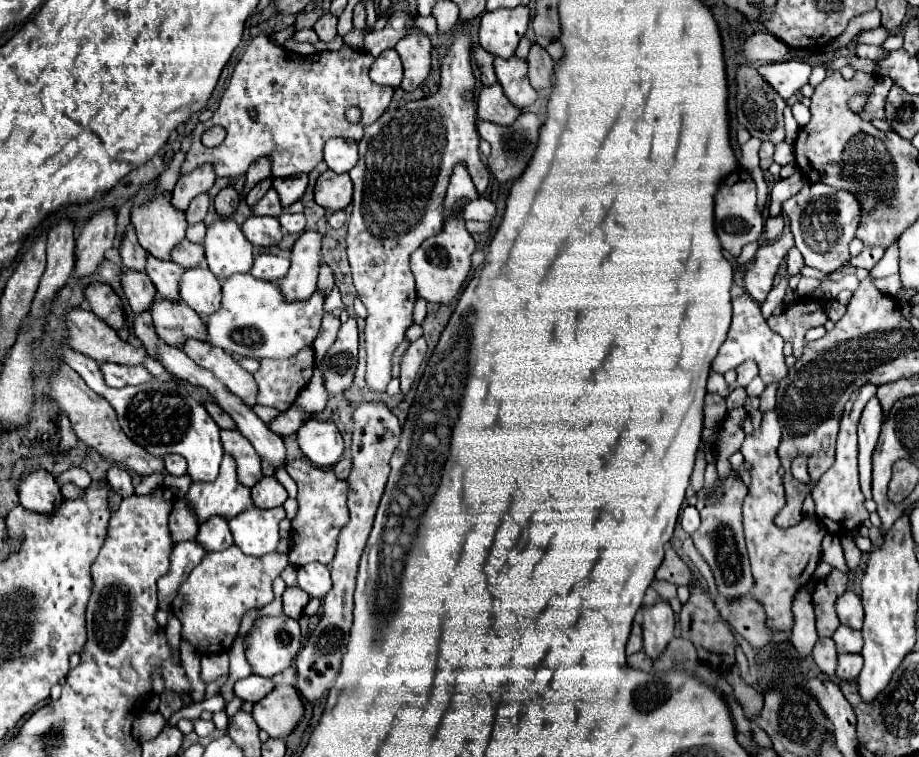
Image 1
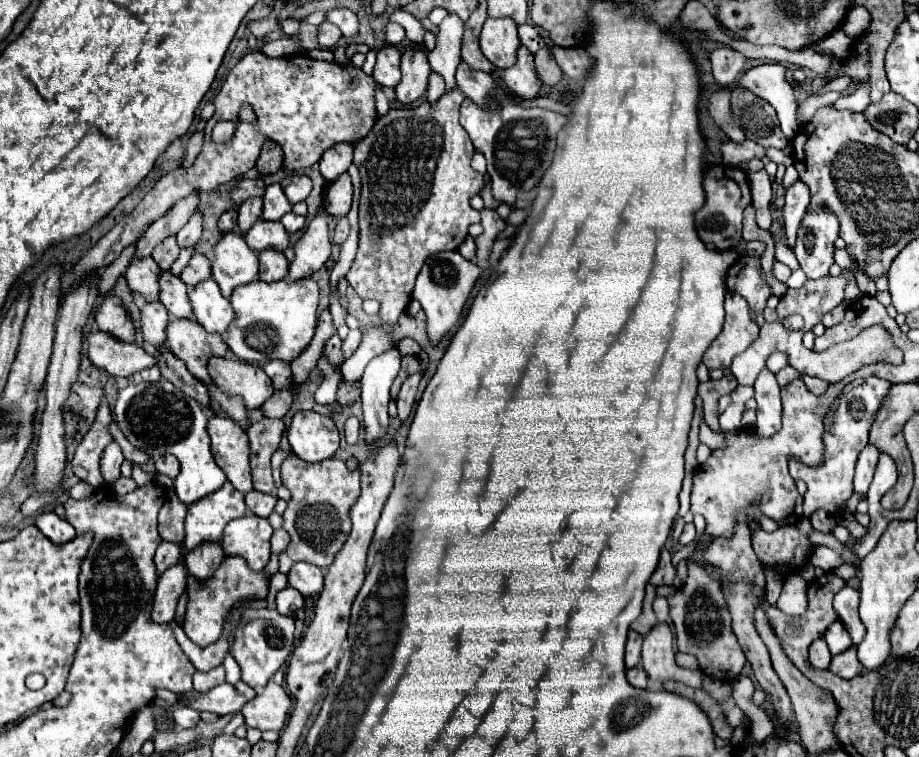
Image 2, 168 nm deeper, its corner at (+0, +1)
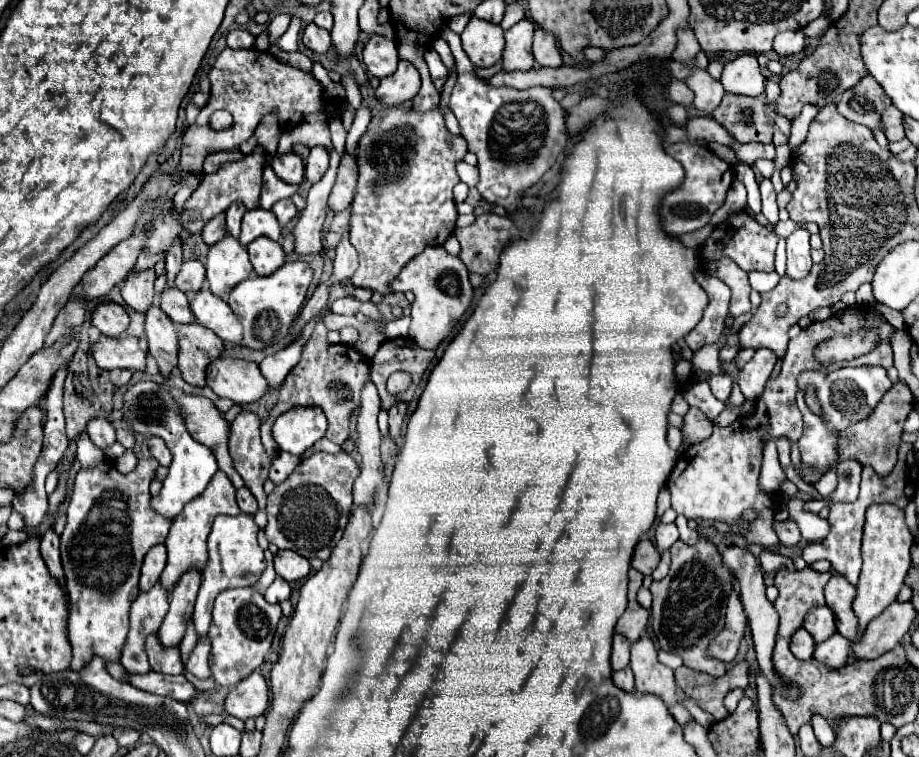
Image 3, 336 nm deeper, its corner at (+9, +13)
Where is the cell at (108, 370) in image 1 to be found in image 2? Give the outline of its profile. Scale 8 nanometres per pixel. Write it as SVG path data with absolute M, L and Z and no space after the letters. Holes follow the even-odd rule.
M103 402L89 434L81 440L81 446L77 448L77 452L71 460L73 474L79 480L85 480L87 484L91 484L93 488L99 488L105 484L101 470L99 470L99 460L101 460L105 446L113 440L111 434L107 432L109 422L111 422L111 412L109 412L107 402Z

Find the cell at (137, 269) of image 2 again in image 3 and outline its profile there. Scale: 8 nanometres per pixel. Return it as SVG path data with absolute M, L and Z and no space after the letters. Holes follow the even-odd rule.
M130 270L120 284L122 298L128 306L132 306L138 312L146 312L148 306L154 302L154 270Z

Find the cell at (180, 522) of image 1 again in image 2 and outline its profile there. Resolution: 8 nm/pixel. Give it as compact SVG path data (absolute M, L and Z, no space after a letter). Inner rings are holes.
M161 542L157 552L155 552L155 566L157 566L157 574L161 576L169 566L175 566L179 562L179 552L181 546L173 544L173 542Z

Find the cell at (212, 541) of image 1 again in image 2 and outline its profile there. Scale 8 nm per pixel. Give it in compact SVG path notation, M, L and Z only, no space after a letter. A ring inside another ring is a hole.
M203 544L185 556L189 574L199 582L211 578L211 574L219 568L221 562L223 562L223 550L219 544Z

